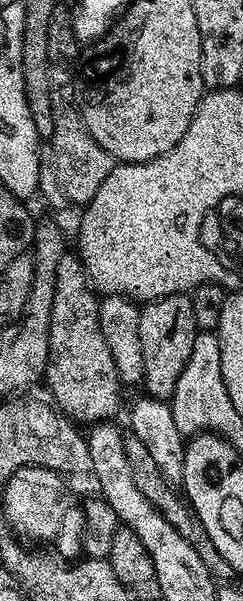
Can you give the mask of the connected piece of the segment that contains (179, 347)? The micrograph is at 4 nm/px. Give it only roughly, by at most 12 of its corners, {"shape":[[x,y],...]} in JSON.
{"shape":[[192,298],[141,308],[142,389],[171,398],[194,351]]}

